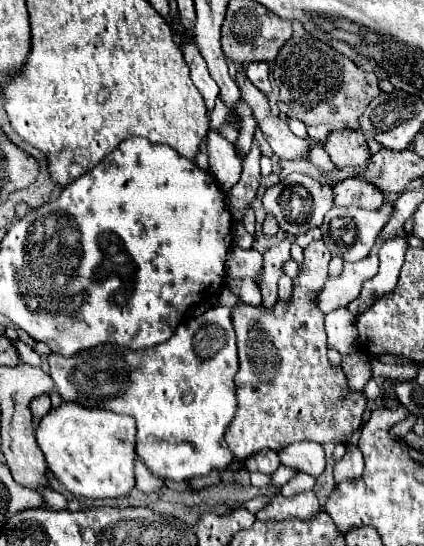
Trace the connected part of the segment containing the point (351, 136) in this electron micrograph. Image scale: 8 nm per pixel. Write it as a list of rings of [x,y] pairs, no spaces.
[[[335,130],[325,140],[311,140],[311,148],[321,148],[337,166],[365,166],[369,150],[361,130]]]

